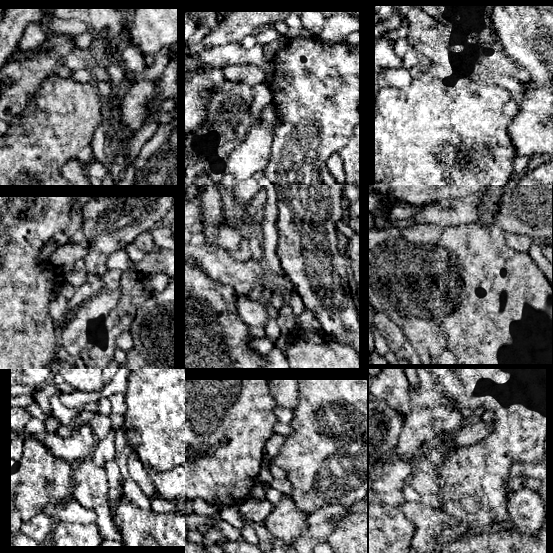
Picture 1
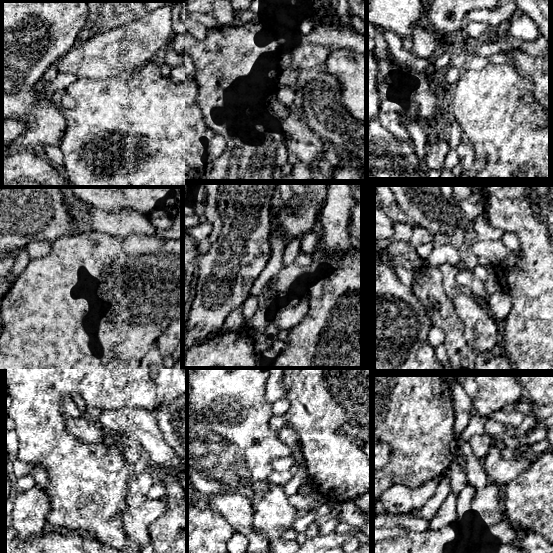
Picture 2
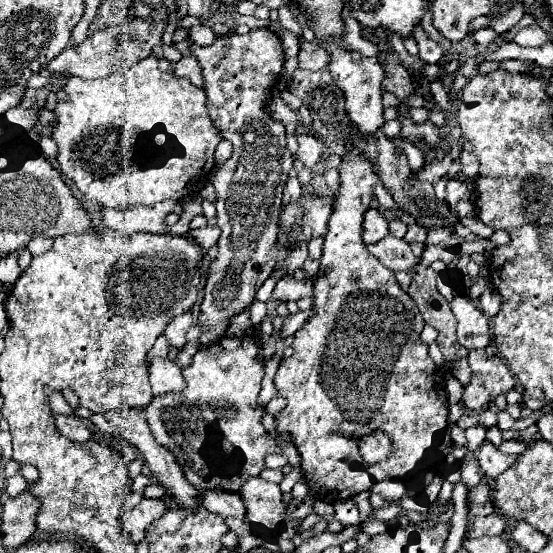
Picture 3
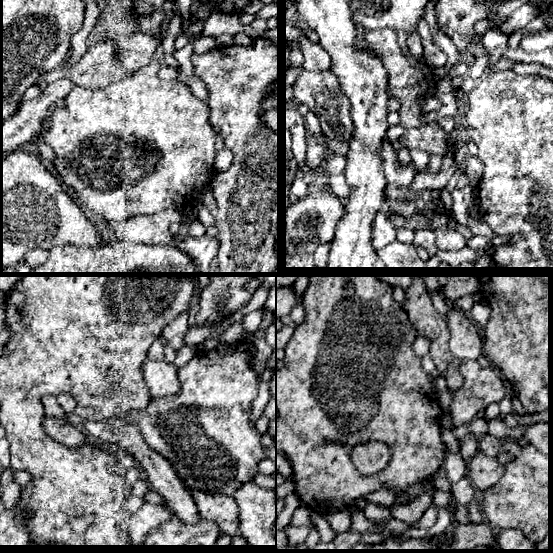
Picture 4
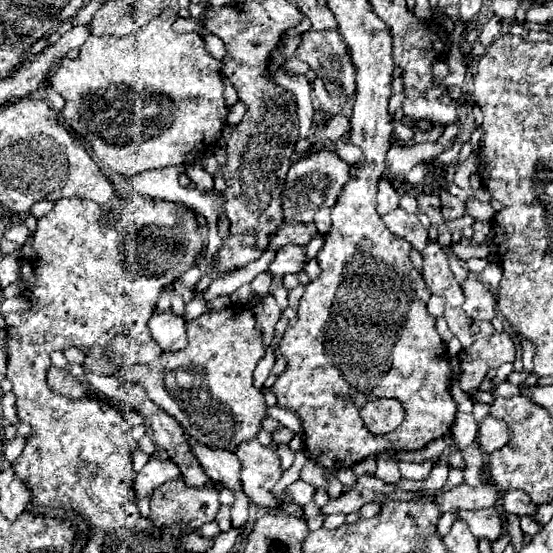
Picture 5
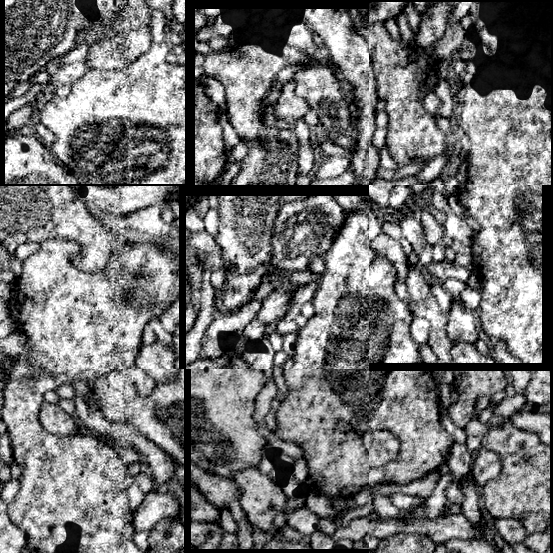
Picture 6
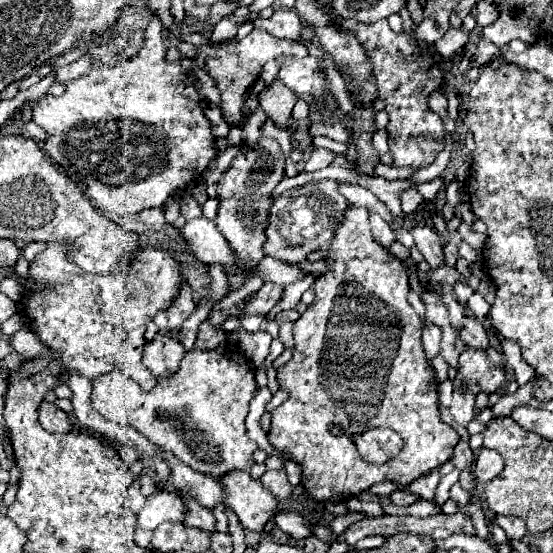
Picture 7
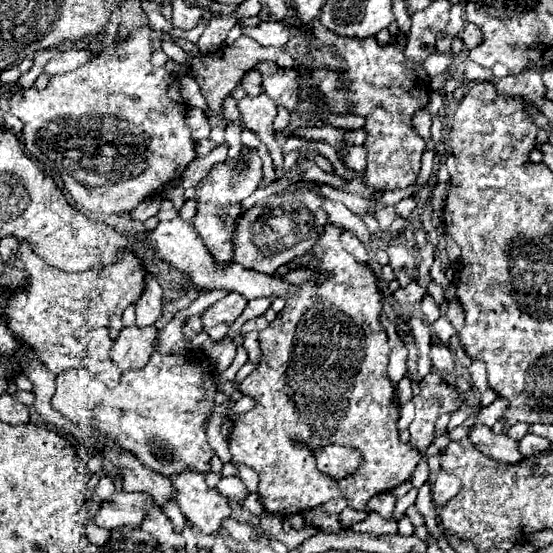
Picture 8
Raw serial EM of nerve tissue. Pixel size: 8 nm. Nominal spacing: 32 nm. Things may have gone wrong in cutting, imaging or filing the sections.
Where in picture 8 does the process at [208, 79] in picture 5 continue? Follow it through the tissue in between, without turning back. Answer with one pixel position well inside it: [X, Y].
[113, 132]

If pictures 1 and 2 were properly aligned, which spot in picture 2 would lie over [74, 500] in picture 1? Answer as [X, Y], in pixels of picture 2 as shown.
[505, 521]

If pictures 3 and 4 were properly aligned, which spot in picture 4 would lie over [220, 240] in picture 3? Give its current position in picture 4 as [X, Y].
[220, 250]

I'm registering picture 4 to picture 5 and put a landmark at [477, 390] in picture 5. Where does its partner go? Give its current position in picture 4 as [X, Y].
[466, 428]

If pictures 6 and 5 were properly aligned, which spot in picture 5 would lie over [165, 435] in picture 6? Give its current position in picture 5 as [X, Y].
[170, 400]

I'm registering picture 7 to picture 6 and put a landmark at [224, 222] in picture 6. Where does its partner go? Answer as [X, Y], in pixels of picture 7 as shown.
[223, 211]

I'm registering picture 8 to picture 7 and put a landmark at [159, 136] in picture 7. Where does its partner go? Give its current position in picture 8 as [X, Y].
[139, 137]

